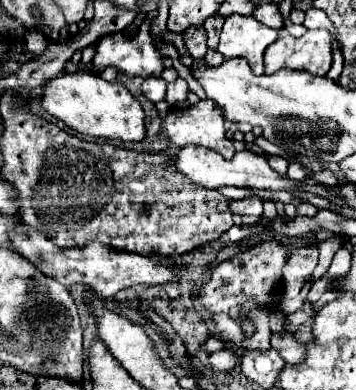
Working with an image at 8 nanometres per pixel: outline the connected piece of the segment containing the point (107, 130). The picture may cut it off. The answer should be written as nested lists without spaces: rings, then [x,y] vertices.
[[[63,74],[43,86],[43,108],[79,134],[121,142],[145,140],[145,112],[121,82],[107,82],[97,74]]]

